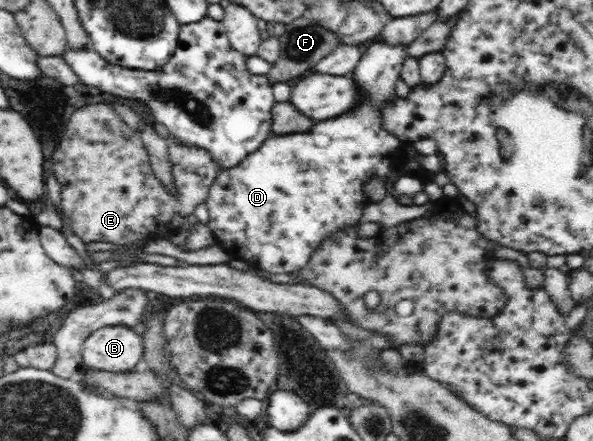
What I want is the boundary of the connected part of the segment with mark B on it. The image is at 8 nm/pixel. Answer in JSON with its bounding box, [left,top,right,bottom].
[82,327,143,374]

